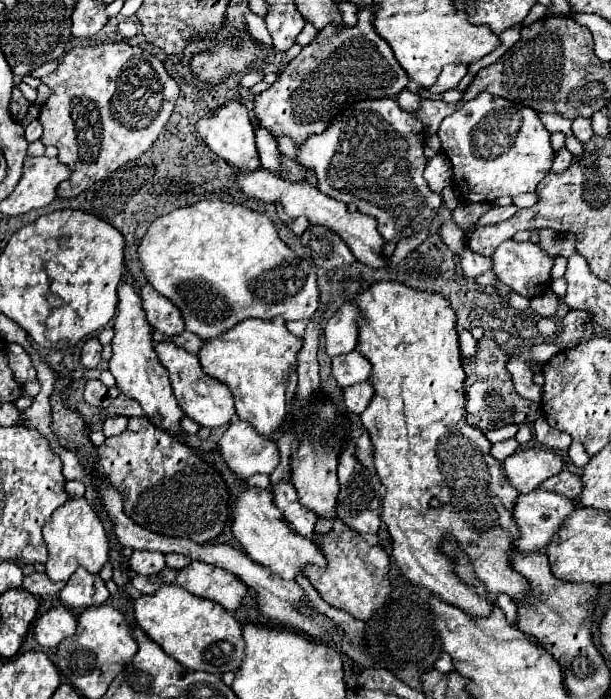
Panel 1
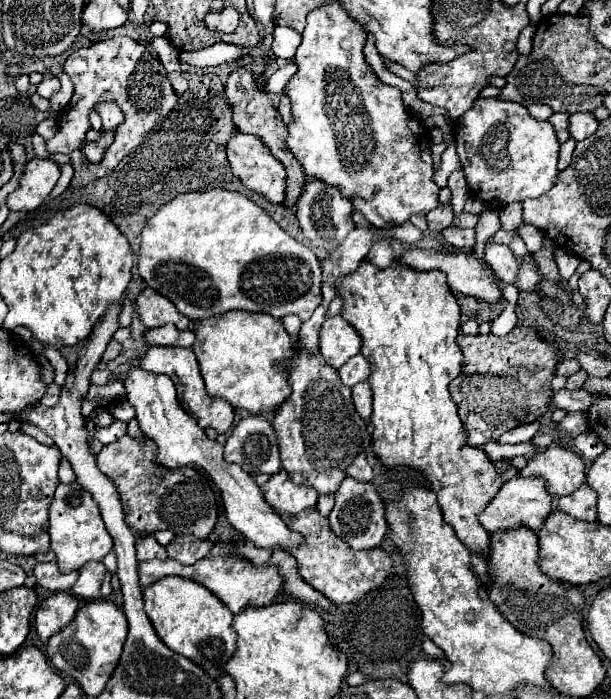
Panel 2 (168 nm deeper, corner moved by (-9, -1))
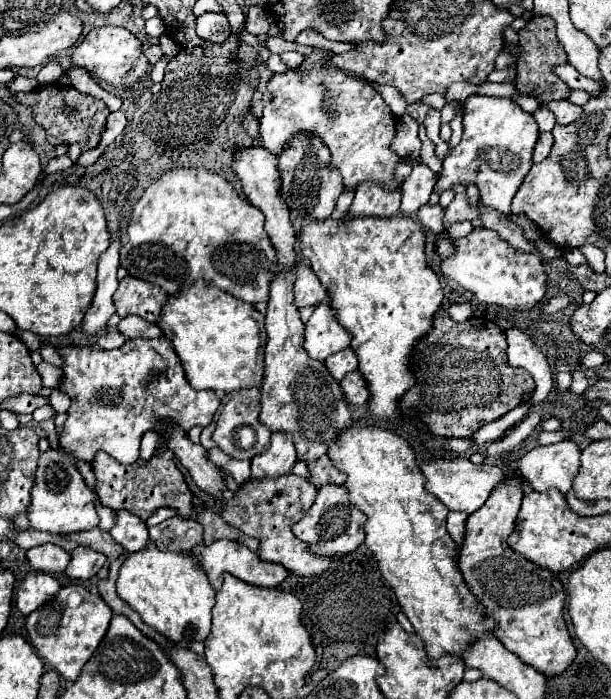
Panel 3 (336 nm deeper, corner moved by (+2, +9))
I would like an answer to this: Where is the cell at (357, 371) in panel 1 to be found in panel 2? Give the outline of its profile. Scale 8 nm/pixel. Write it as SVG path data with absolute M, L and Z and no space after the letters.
M361 354L353 356L349 362L345 362L345 364L339 368L341 382L343 382L345 386L349 386L349 388L351 388L351 386L355 386L357 382L367 380L367 378L369 378L369 374L371 374L369 362L367 362Z

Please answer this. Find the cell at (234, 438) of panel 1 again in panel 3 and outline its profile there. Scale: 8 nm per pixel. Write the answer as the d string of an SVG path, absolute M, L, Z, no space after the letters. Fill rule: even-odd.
M248 388L236 392L234 398L220 412L212 440L222 452L236 460L250 460L258 456L270 444L270 430L260 424L258 414L260 414L260 390ZM244 428L250 428L254 434L254 444L250 448L242 448L238 444Z

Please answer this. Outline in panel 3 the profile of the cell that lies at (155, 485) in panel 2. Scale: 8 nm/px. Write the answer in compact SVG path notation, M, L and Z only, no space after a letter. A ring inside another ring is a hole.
M96 452L92 460L92 470L96 474L96 494L100 496L100 502L108 508L126 510L144 522L158 508L164 508L164 506L176 510L176 516L180 518L192 516L192 492L170 452L160 452L158 456L152 456L146 466L136 466L136 464L122 466L112 456L104 452ZM128 470L132 472L126 474Z

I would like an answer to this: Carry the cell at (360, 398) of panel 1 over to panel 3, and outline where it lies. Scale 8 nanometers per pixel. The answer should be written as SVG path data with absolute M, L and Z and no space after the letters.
M348 372L342 382L340 382L342 390L344 390L344 396L350 404L354 406L362 406L368 402L368 390L366 390L366 382L364 378L360 376L360 372Z

